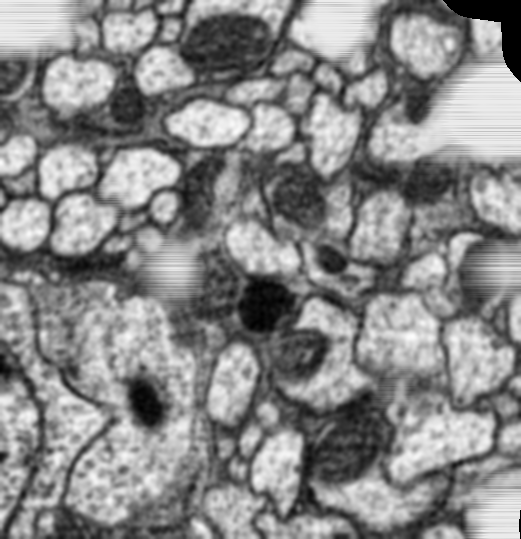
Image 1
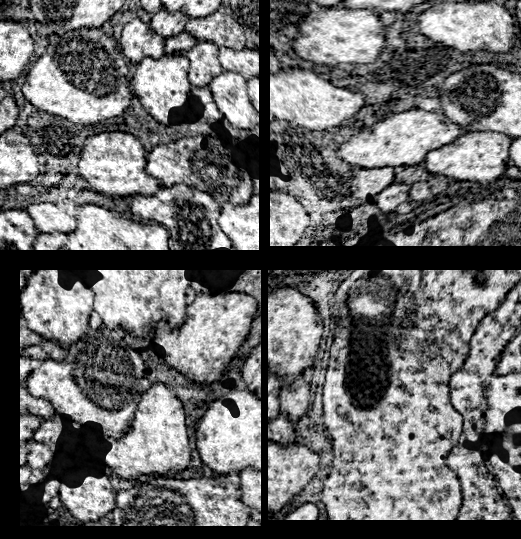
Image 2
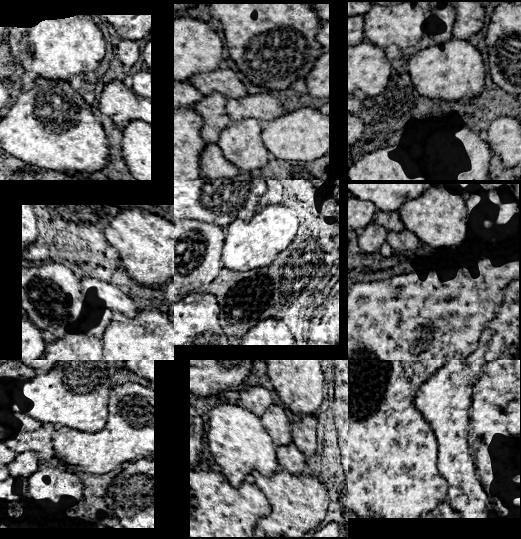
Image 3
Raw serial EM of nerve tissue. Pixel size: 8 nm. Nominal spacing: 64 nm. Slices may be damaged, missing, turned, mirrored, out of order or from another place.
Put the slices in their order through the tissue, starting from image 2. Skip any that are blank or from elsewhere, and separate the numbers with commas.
2, 3, 1

